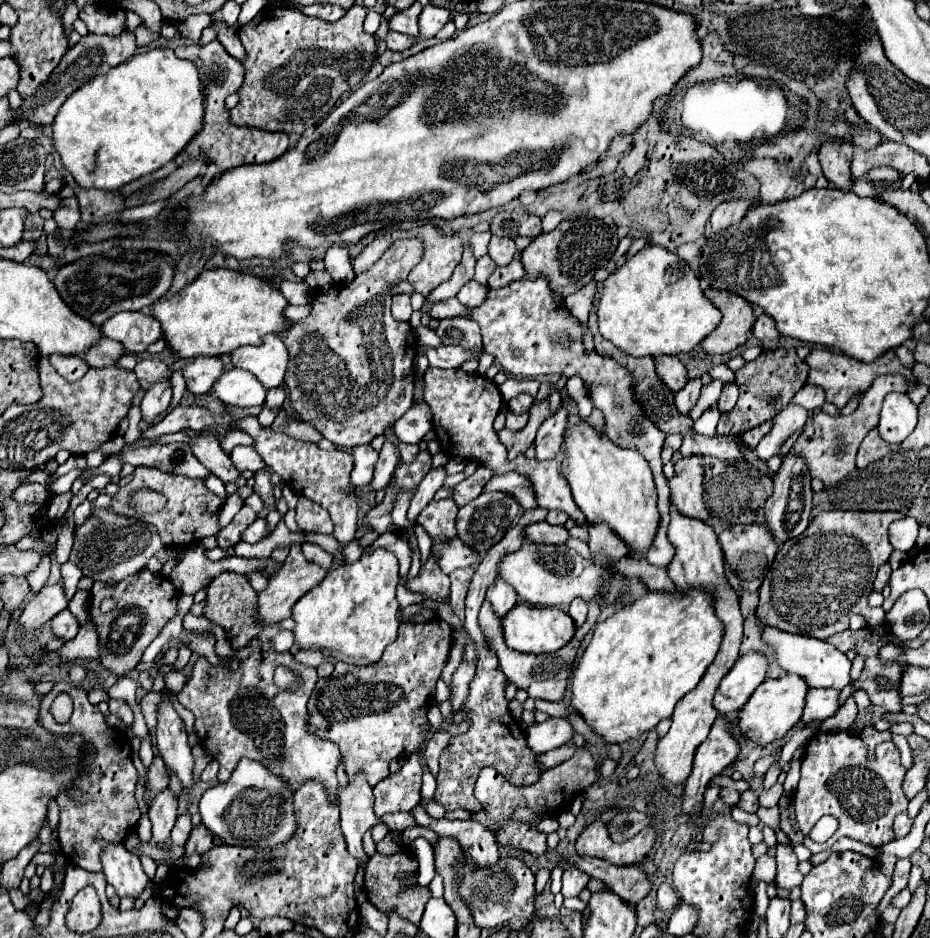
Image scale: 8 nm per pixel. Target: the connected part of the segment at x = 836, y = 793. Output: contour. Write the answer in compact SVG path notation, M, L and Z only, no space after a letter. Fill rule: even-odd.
M818 732L808 742L802 760L800 784L794 792L794 808L806 848L812 854L832 848L832 844L844 836L874 848L894 840L892 822L908 808L910 802L902 792L906 768L900 764L900 750L894 742L878 744L874 750L876 758L872 762L866 760L866 752L866 744L854 732ZM824 814L838 818L840 826L828 842L816 844L810 840L810 830Z

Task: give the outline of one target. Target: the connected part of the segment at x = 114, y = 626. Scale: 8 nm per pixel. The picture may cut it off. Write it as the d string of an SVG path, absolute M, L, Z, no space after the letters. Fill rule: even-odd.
M148 568L120 580L116 586L110 584L94 584L92 586L92 602L90 602L90 616L98 626L100 634L100 662L104 668L112 670L116 676L134 670L140 662L144 648L160 634L160 630L176 616L178 610L178 590L172 586L168 578L160 578L152 574ZM106 598L116 600L116 608L112 612L102 612L100 604Z

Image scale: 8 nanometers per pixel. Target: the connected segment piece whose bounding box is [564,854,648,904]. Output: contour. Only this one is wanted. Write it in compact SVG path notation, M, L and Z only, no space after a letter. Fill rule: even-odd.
M576 854L570 858L564 858L564 860L570 860L576 868L590 874L592 878L602 880L606 886L610 886L616 894L620 894L620 898L624 898L630 904L638 904L642 898L648 896L648 892L646 892L648 874L640 866L618 868L604 860L580 858Z

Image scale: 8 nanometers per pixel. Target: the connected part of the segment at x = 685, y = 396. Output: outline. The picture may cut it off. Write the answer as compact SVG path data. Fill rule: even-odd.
M700 378L696 380L690 380L682 390L678 390L674 394L674 404L678 408L678 412L682 416L688 416L688 412L694 408L694 404L698 402L698 396L700 396L700 388L702 388L702 382Z

